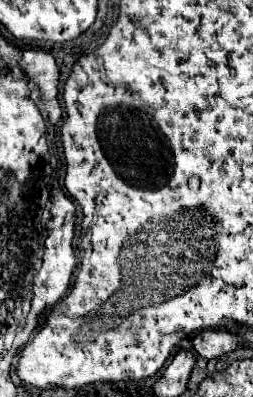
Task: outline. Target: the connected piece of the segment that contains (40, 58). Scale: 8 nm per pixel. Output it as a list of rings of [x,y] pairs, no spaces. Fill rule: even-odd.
[[[25,50],[19,58],[21,68],[25,68],[27,76],[39,86],[41,100],[45,102],[45,114],[51,126],[55,126],[61,120],[61,106],[57,100],[57,84],[59,84],[59,66],[55,58],[41,50]]]

